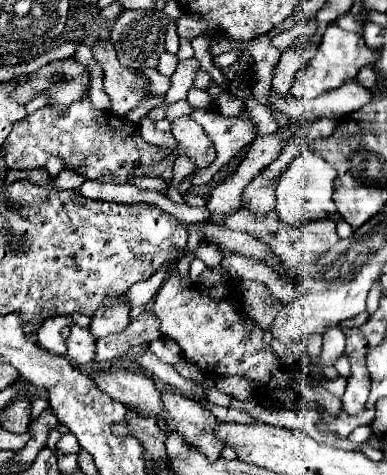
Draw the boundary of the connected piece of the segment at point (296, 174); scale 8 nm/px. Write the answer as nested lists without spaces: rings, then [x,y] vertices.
[[[302,152],[290,160],[286,172],[280,176],[276,186],[276,212],[286,224],[306,224],[308,220],[328,218],[336,214],[336,206],[332,202],[336,170],[322,156],[314,152]]]

